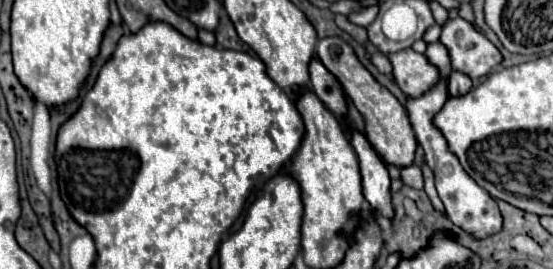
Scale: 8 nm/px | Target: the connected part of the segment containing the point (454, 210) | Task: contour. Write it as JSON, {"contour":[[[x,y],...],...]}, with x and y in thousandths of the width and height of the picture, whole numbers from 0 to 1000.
{"contour":[[[790,152],[790,160],[776,160],[772,167],[772,190],[769,190],[769,212],[776,219],[779,242],[787,242],[794,257],[794,301],[776,331],[769,338],[765,353],[758,361],[740,361],[736,353],[736,383],[732,383],[732,405],[740,420],[740,450],[747,465],[747,487],[754,502],[754,524],[758,539],[765,546],[769,561],[769,591],[772,591],[772,613],[776,628],[783,636],[787,651],[787,695],[790,695],[790,717],[805,762],[805,784],[812,799],[812,814],[834,844],[837,859],[844,859],[855,888],[877,888],[884,874],[895,874],[910,851],[910,807],[906,807],[906,784],[899,770],[899,747],[877,710],[870,703],[841,636],[837,621],[830,613],[830,591],[808,554],[808,524],[801,524],[801,502],[779,465],[779,435],[801,398],[801,383],[812,368],[812,346],[808,346],[808,294],[816,279],[816,212],[812,212],[812,190],[808,175]]]}

